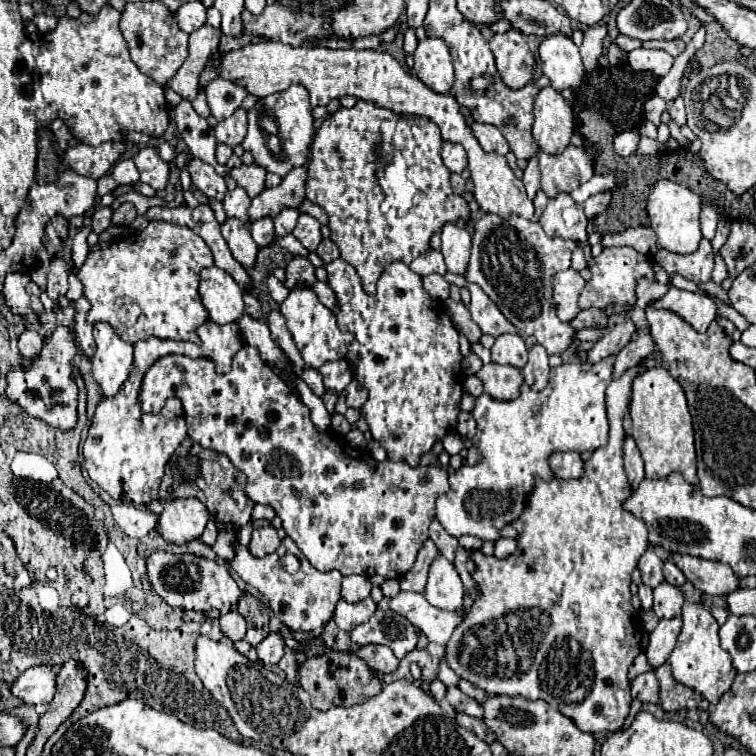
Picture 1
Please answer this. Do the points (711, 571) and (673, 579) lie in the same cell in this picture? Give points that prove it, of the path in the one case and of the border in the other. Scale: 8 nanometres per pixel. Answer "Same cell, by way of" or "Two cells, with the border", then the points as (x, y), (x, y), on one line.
Two cells, with the border (670, 557), (671, 560), (673, 560), (673, 562), (676, 563), (676, 565), (680, 567), (682, 571), (684, 571), (686, 581)

